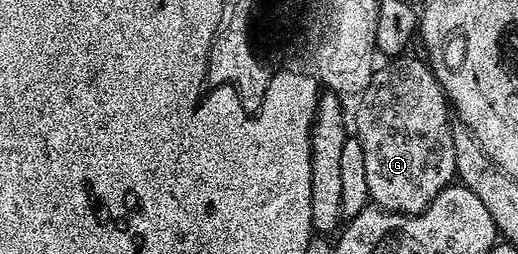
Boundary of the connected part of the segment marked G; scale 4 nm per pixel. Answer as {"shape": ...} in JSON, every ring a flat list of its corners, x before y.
{"shape":[[407,57,395,60,392,65,384,68,382,66,375,70,372,81,369,82,368,88,362,91,357,100,356,115,352,117,352,123,356,125,356,137,361,142,361,148,364,151,364,169,367,170,367,182,371,202,382,208,382,210,400,212,404,215,420,215,422,211,428,207,435,200,442,190,455,180,457,171,456,167,456,153,453,124,450,123,452,113,446,95,442,91,438,78,434,75,429,64,422,58,420,59,406,59]]}

